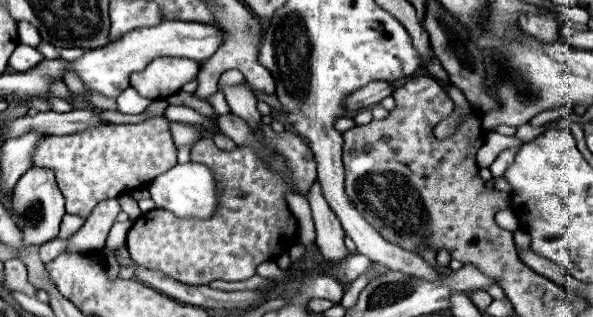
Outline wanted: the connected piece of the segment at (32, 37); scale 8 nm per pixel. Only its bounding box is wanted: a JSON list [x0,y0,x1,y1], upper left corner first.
[18,22,40,46]

